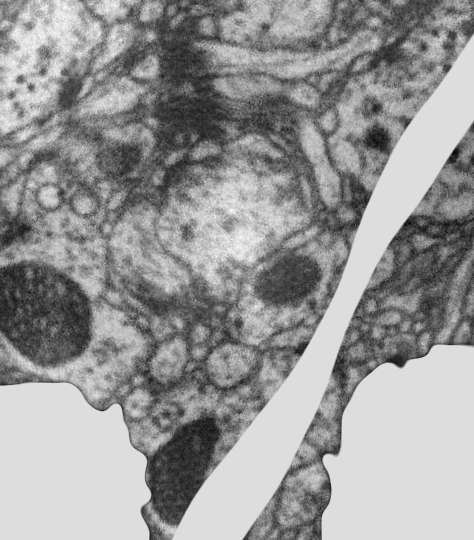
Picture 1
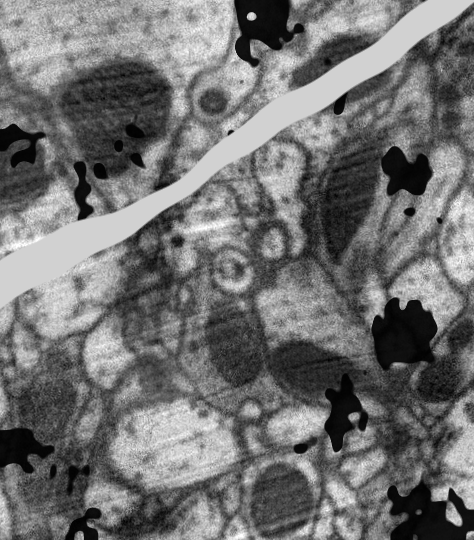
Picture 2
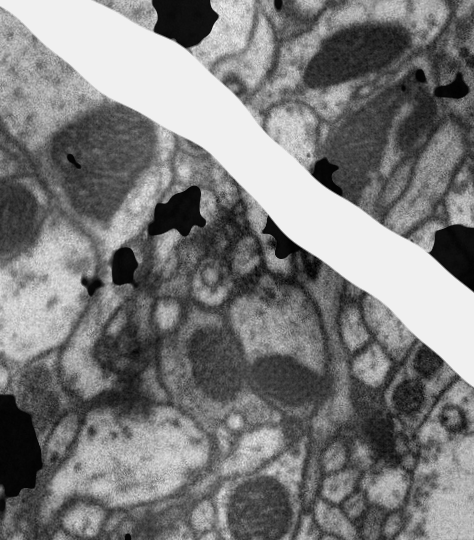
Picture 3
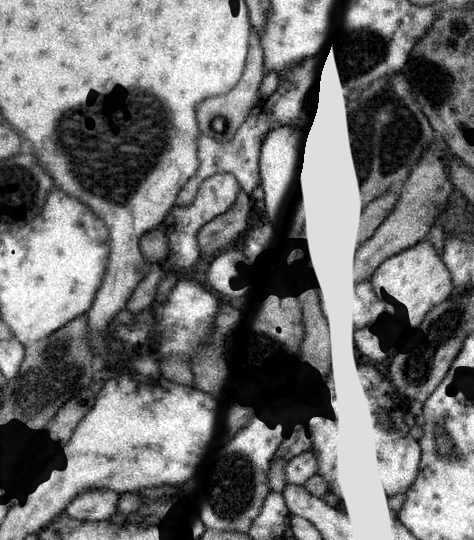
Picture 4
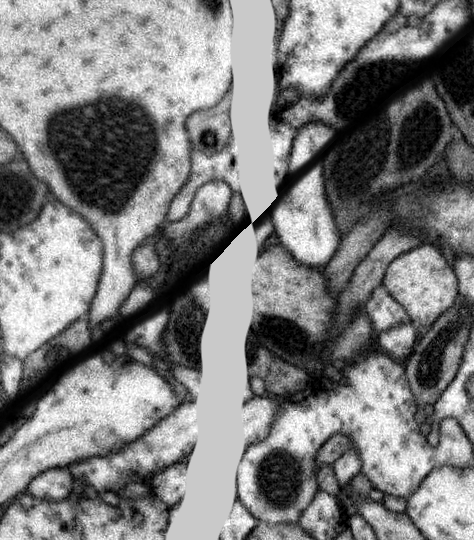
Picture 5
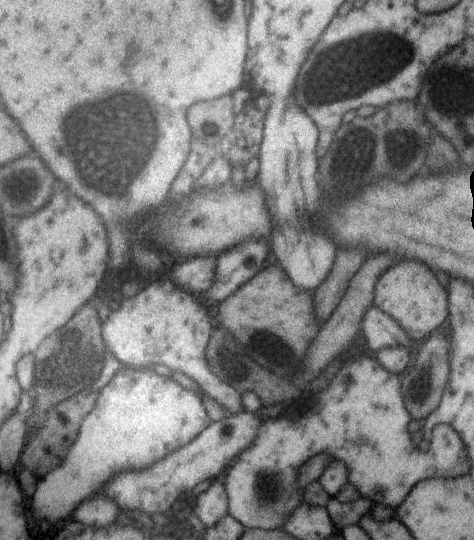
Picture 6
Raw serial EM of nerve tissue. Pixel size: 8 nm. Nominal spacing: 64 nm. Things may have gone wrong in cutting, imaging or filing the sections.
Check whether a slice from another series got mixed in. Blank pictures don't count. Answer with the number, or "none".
1

